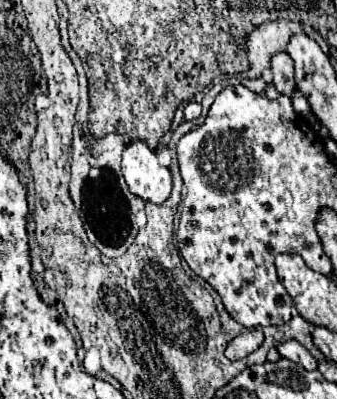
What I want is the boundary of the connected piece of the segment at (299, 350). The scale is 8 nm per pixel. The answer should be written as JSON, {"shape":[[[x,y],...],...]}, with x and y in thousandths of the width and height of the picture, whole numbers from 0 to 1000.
{"shape":[[[872,850],[843,855],[843,860],[825,860],[819,875],[825,875],[831,895],[843,895],[843,900],[855,900],[855,905],[872,905],[872,910],[896,915],[896,920],[914,925],[914,930],[938,925],[938,915],[944,915],[938,900],[914,885],[914,875],[908,875],[896,860],[872,855]]]}

